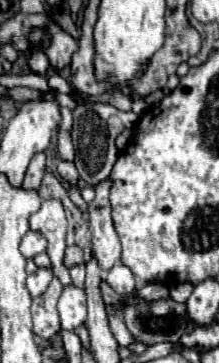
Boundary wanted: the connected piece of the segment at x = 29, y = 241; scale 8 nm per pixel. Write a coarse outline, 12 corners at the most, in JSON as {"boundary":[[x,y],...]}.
{"boundary":[[27,231],[21,253],[31,259],[47,249],[47,239],[39,231]]}

